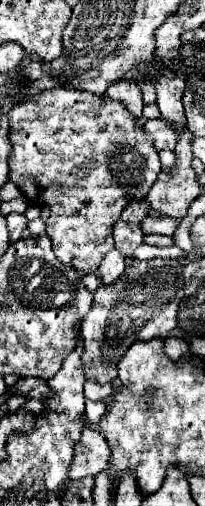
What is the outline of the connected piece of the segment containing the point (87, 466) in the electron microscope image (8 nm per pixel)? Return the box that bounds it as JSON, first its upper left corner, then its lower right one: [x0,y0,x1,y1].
[69,427,111,479]

